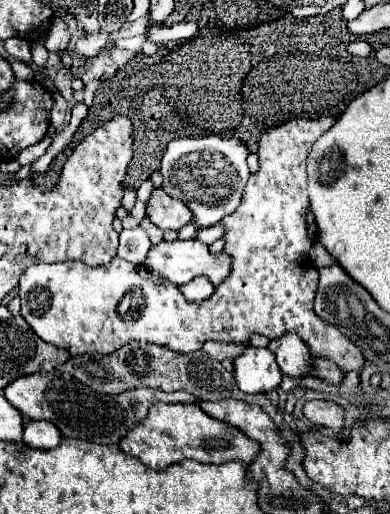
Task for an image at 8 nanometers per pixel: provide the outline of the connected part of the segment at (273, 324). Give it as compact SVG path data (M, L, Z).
M295 118L275 128L269 128L259 138L259 170L249 176L249 182L243 190L239 208L221 220L225 232L225 252L231 258L231 270L227 278L215 286L215 292L203 302L187 302L177 284L167 280L156 280L140 265L131 264L115 256L109 264L91 268L83 262L59 262L59 264L33 264L29 266L19 280L19 298L21 298L21 316L33 328L33 332L63 350L71 356L81 354L113 354L131 340L141 340L149 344L167 346L173 352L195 352L201 350L205 342L223 342L223 344L247 344L253 334L267 336L269 340L279 338L287 332L295 332L309 348L313 358L329 358L343 372L361 370L363 354L353 346L345 334L341 334L333 324L323 320L313 310L313 300L317 292L319 272L311 262L301 262L301 256L307 256L317 230L311 218L307 202L307 172L305 160L311 152L313 142L333 126L335 118Z

